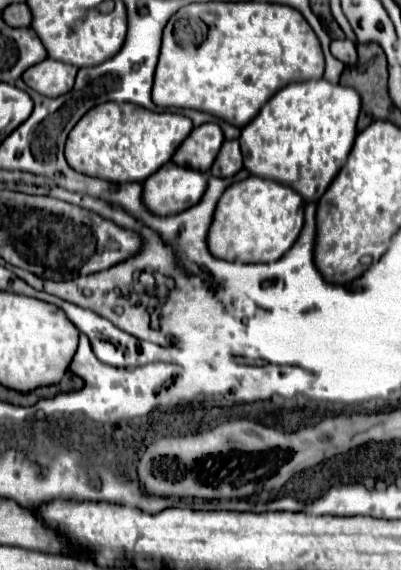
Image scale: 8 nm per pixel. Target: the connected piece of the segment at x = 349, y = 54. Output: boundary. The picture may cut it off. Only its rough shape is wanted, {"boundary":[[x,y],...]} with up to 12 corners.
{"boundary":[[334,40],[332,56],[346,66],[358,64],[356,44],[350,40]]}

